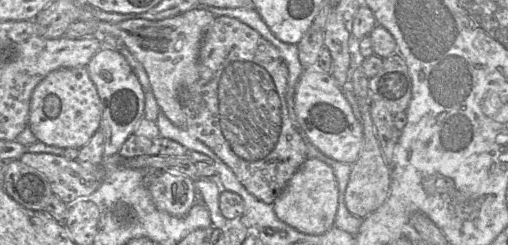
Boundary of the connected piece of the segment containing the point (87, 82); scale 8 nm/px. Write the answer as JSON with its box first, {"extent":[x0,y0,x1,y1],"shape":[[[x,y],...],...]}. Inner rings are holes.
{"extent":[29,67,103,149],"shape":[[[86,67],[52,71],[34,89],[29,128],[39,142],[62,149],[80,149],[100,130],[103,103]]]}

